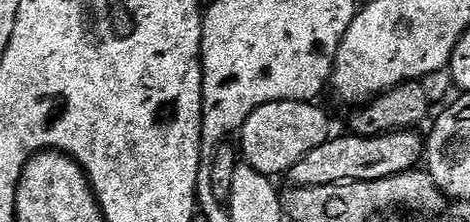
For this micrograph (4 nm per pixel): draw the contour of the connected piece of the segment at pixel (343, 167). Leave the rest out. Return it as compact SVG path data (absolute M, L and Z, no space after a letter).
M392 132L390 134L377 134L374 138L361 138L358 136L346 136L347 138L332 137L325 144L313 148L289 172L290 185L297 186L334 186L336 182L372 182L388 178L394 174L404 174L407 170L416 169L420 165L425 154L425 142L418 138L415 132Z

